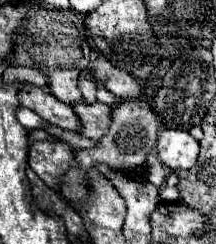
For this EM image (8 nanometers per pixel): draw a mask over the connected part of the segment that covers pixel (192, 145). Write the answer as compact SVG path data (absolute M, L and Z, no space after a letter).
M165 129L157 139L157 157L169 169L191 169L199 157L199 141L187 131Z

